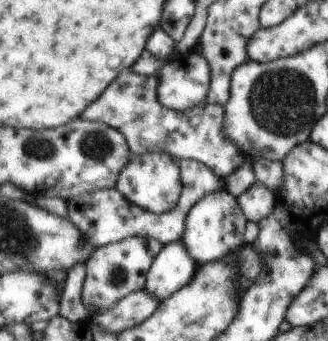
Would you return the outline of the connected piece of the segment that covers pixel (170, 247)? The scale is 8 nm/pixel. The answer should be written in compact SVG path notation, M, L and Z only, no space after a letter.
M182 240L163 244L147 273L144 290L164 301L184 287L197 269L197 263Z

